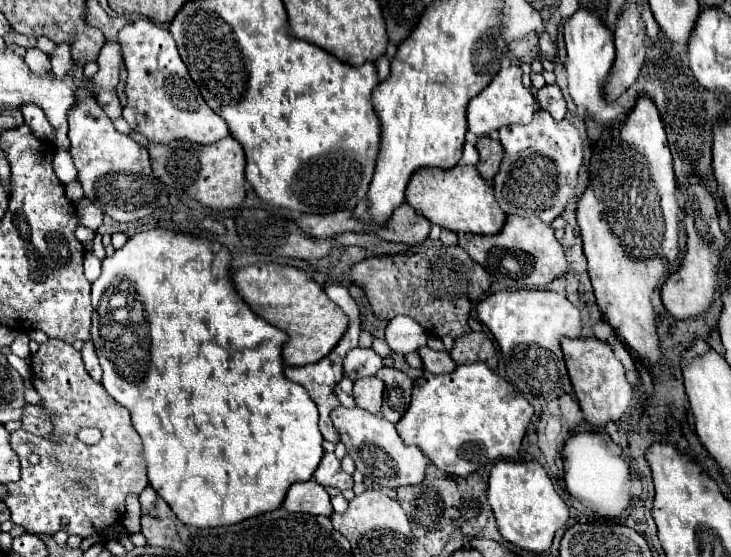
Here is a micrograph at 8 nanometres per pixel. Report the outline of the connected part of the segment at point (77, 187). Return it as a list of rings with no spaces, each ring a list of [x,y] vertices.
[[[73,181],[66,184],[65,194],[67,198],[74,203],[79,202],[84,197],[82,187],[78,181]]]

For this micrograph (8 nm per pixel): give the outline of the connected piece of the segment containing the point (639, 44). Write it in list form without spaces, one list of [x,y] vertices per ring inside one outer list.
[[[636,2],[624,4],[624,10],[614,30],[614,38],[616,38],[616,62],[610,80],[604,88],[606,98],[612,100],[620,98],[620,94],[634,84],[646,60],[646,26],[640,18]]]

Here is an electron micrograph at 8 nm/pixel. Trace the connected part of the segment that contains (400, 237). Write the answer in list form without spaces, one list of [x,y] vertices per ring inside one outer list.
[[[402,204],[394,210],[392,218],[382,230],[374,230],[382,240],[402,242],[406,246],[422,246],[430,234],[430,222],[422,218],[410,204]]]

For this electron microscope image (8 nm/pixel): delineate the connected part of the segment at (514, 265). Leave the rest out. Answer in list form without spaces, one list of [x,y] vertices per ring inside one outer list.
[[[508,216],[500,234],[496,236],[470,234],[468,242],[462,248],[466,248],[466,252],[480,266],[484,266],[490,272],[490,276],[494,276],[500,284],[504,284],[510,290],[532,286],[542,288],[568,272],[564,246],[556,240],[552,226],[534,216]]]

